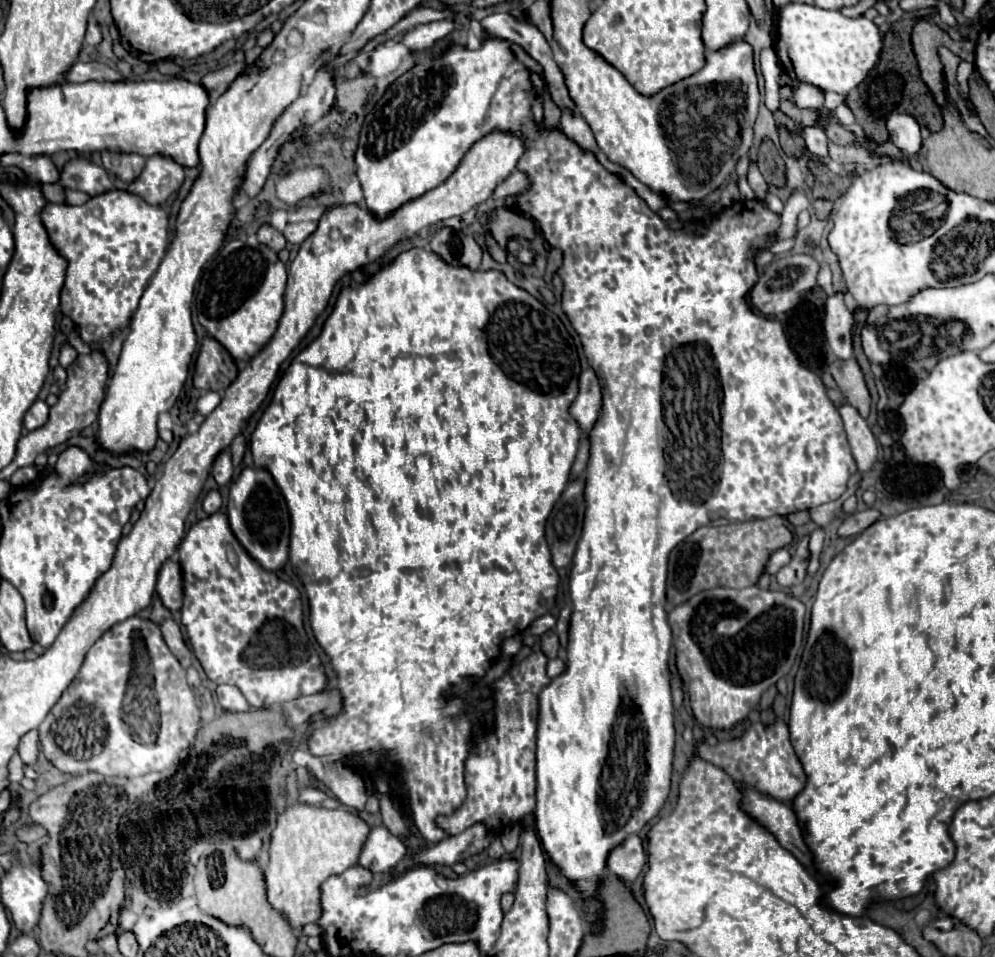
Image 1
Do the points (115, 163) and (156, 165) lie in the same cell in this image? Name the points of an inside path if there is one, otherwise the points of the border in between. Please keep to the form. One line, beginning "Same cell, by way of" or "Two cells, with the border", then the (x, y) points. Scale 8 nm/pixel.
Two cells, with the border (128, 183), (133, 182), (135, 178), (139, 177), (139, 174), (141, 174), (141, 172), (143, 171), (146, 162), (146, 157)

